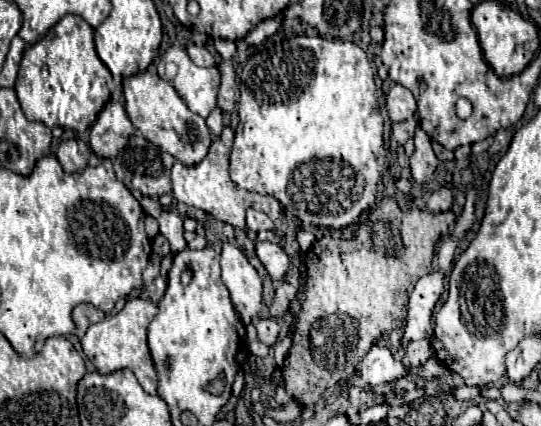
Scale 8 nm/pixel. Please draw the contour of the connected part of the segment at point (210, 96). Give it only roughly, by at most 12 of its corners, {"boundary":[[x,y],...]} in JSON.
{"boundary":[[172,44],[164,58],[178,64],[172,80],[192,112],[206,118],[216,106],[220,74],[196,66]]}

